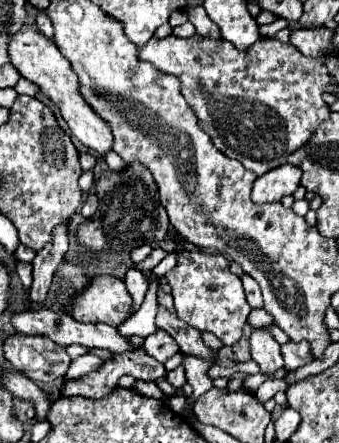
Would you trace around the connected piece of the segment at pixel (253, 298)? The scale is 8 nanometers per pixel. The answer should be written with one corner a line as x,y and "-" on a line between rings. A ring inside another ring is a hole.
243,274
241,280
243,280
243,286
245,286
245,296
247,296
249,304
251,304
253,308
261,308
261,306
263,306
263,298
261,298
261,288
259,288
259,284
257,284
249,274

